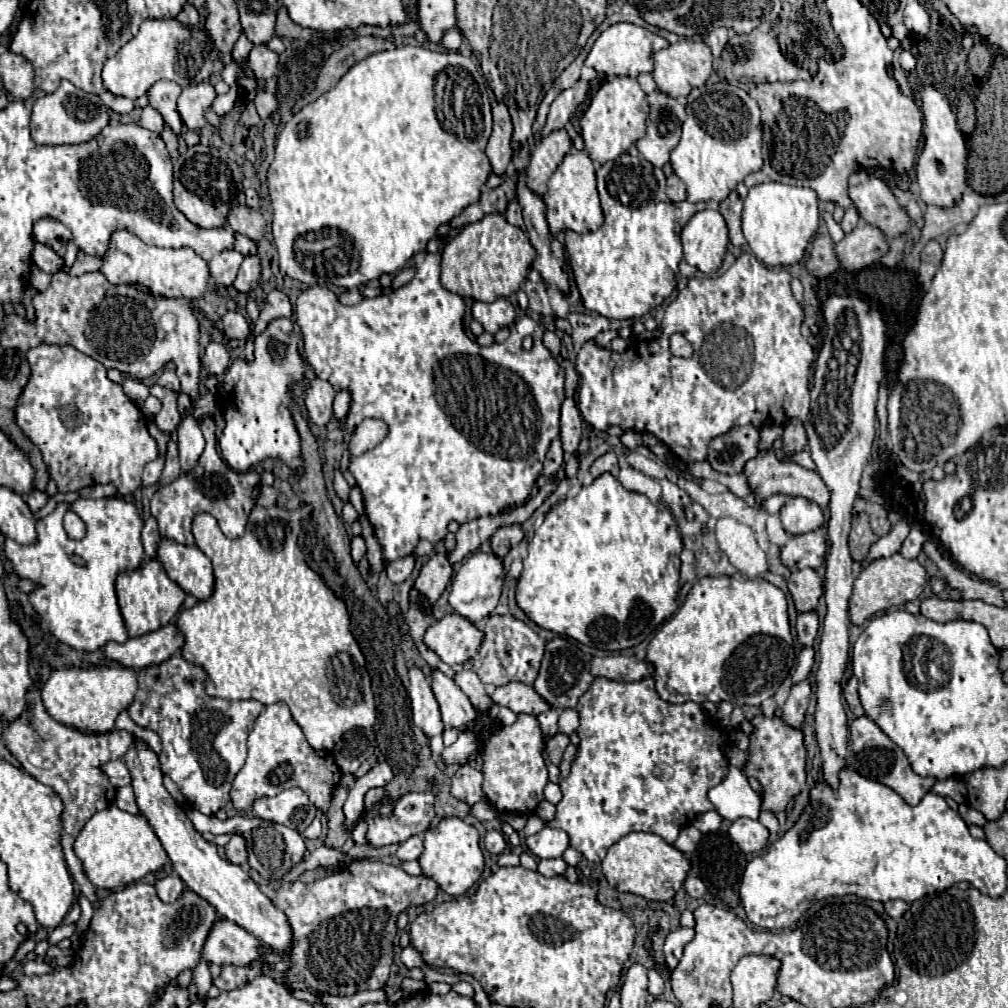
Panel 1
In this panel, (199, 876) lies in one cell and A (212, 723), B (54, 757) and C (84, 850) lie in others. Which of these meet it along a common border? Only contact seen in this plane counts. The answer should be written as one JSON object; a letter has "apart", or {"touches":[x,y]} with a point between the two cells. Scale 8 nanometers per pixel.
{"A":{"touches":[160,765]},"B":{"touches":[128,747]},"C":{"touches":[156,835]}}

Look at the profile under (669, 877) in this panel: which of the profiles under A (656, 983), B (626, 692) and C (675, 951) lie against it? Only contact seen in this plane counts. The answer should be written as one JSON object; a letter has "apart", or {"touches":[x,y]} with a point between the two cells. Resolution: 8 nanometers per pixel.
{"A":"apart","B":{"touches":[637,831]},"C":"apart"}

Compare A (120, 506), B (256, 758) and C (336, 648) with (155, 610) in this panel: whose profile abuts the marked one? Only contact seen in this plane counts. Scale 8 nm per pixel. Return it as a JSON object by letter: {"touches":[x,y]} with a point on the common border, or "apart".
{"A":{"touches":[117,597]},"B":"apart","C":{"touches":[176,615]}}

